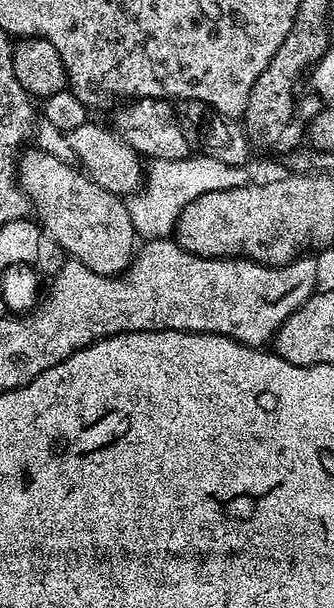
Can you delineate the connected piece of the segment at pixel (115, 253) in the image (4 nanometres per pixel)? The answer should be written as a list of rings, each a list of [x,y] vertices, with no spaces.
[[[46,150],[38,151],[20,153],[19,183],[25,189],[25,194],[29,197],[30,205],[35,209],[35,216],[41,227],[51,234],[51,238],[59,242],[59,246],[72,259],[95,270],[95,274],[121,275],[133,263],[135,255],[135,244],[133,248],[135,233],[128,203],[118,193],[103,190],[103,186],[96,184],[80,167],[74,166],[68,159],[61,159]]]

